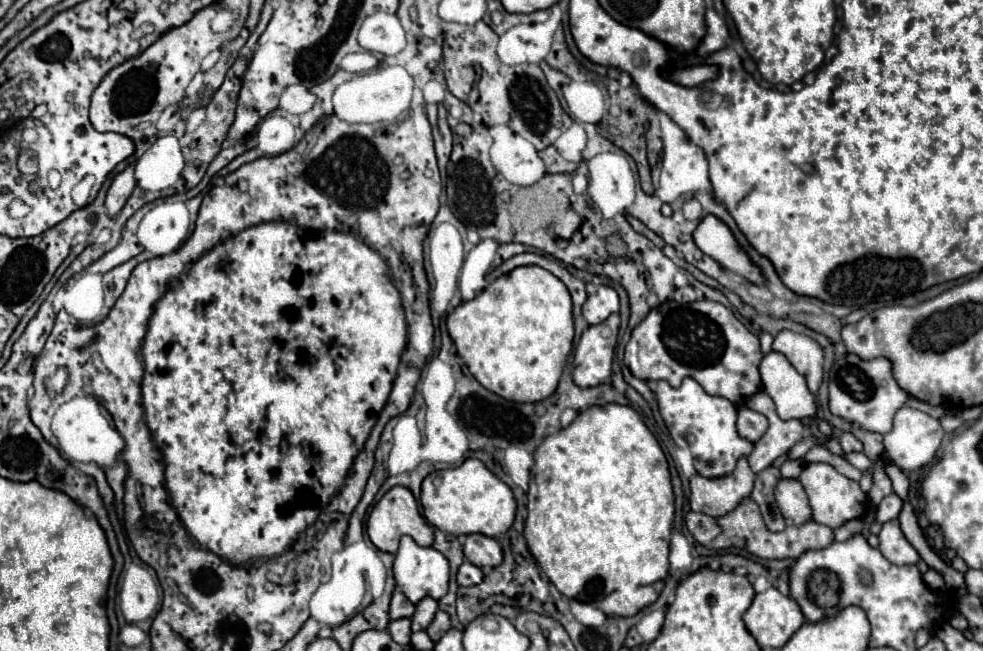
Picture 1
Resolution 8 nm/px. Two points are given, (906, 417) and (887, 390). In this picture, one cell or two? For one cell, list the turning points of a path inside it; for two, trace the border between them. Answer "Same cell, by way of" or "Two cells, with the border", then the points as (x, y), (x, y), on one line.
Two cells, with the border (883, 435), (887, 434), (887, 432), (890, 432), (893, 429), (894, 415), (897, 413), (897, 410), (908, 404)

